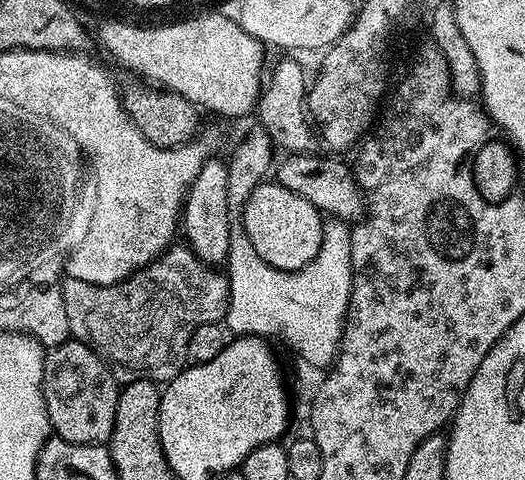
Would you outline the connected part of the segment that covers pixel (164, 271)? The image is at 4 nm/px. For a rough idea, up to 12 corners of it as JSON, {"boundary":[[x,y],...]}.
{"boundary":[[184,243],[117,285],[60,285],[69,334],[120,383],[167,383],[227,276]]}

